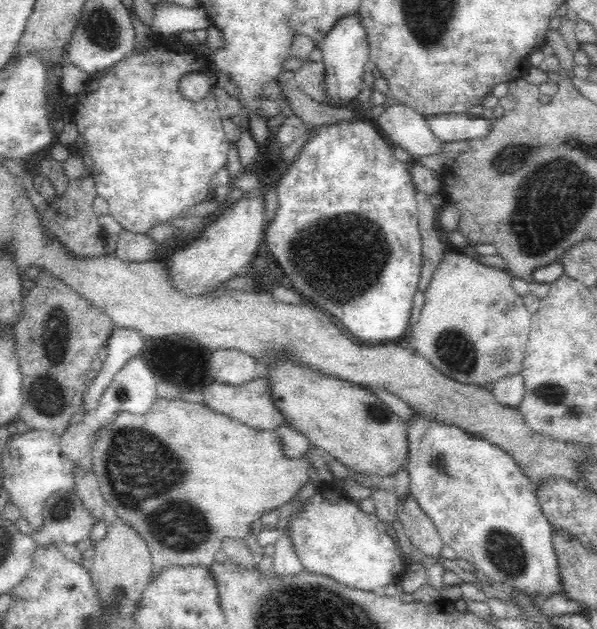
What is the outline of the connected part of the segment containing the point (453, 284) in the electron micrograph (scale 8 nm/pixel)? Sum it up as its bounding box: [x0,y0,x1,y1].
[407,252,532,386]

